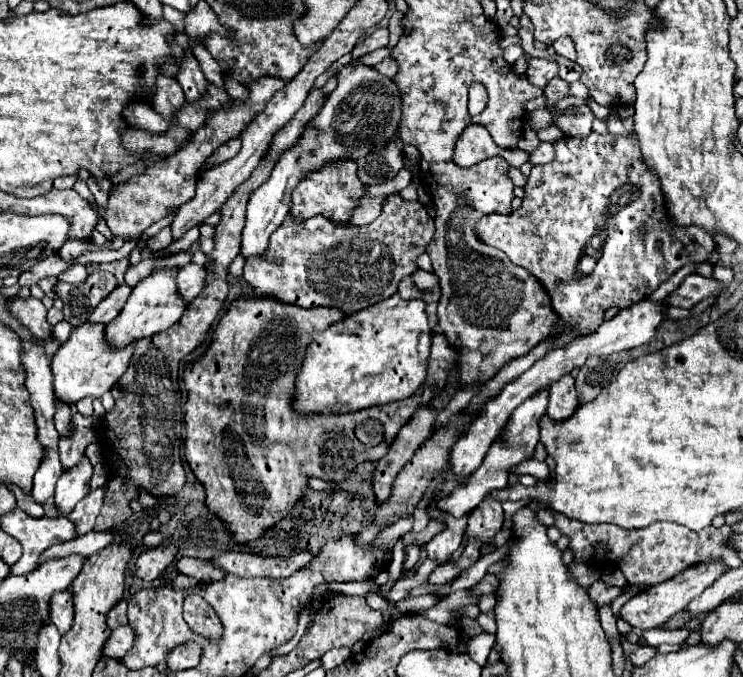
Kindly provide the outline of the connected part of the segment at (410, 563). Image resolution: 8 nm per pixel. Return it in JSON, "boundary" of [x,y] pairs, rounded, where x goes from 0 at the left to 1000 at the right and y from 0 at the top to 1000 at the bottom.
{"boundary":[[[548,806],[545,809],[545,842],[559,839],[564,830],[564,806]]]}

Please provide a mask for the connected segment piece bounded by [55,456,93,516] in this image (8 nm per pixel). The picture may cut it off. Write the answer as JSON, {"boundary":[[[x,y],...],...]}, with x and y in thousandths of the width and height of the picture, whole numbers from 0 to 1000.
{"boundary":[[[112,674],[104,688],[85,694],[74,724],[74,747],[79,750],[82,762],[90,762],[101,750],[101,744],[120,727],[122,700],[125,688],[117,674]]]}

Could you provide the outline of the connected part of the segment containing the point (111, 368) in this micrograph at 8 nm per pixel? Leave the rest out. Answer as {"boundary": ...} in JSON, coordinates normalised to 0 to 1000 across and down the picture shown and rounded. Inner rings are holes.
{"boundary":[[[120,476],[109,479],[106,484],[101,484],[101,487],[96,490],[96,499],[93,499],[87,508],[82,508],[82,514],[77,517],[77,523],[71,526],[69,547],[71,547],[71,561],[74,561],[74,582],[77,582],[77,588],[82,588],[87,597],[106,594],[109,588],[117,588],[117,585],[122,585],[122,588],[136,588],[144,576],[149,576],[149,573],[157,567],[160,555],[168,552],[168,544],[174,541],[174,532],[176,532],[176,526],[179,526],[179,511],[182,511],[182,505],[179,505],[176,511],[168,511],[168,514],[152,514],[152,508],[147,508],[147,502],[144,502],[144,496],[141,496],[141,484],[144,484],[141,479],[120,479]]]}

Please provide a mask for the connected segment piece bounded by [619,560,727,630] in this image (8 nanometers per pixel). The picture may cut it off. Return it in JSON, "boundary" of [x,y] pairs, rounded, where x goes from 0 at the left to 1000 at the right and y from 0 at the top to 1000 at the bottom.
{"boundary":[[[957,827],[954,833],[935,833],[933,839],[922,839],[922,845],[914,845],[906,857],[890,860],[884,866],[873,866],[871,871],[865,871],[863,877],[852,880],[833,904],[833,910],[838,916],[844,916],[852,928],[860,931],[873,931],[873,928],[887,928],[890,922],[895,922],[906,907],[917,904],[925,898],[925,892],[941,880],[954,863],[960,863],[973,845],[978,845],[978,839],[970,833],[970,827]]]}

